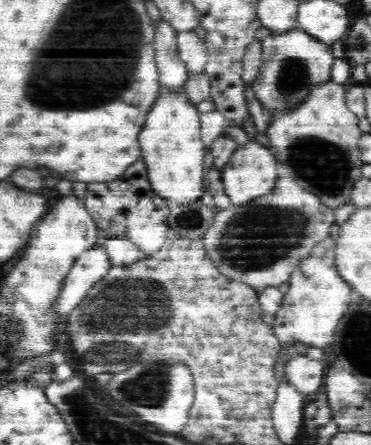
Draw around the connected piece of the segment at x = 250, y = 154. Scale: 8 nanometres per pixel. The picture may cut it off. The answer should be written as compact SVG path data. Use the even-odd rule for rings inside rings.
M251 141L245 146L239 146L221 170L225 193L232 205L243 205L261 196L269 195L278 181L277 166L275 156L265 145Z

